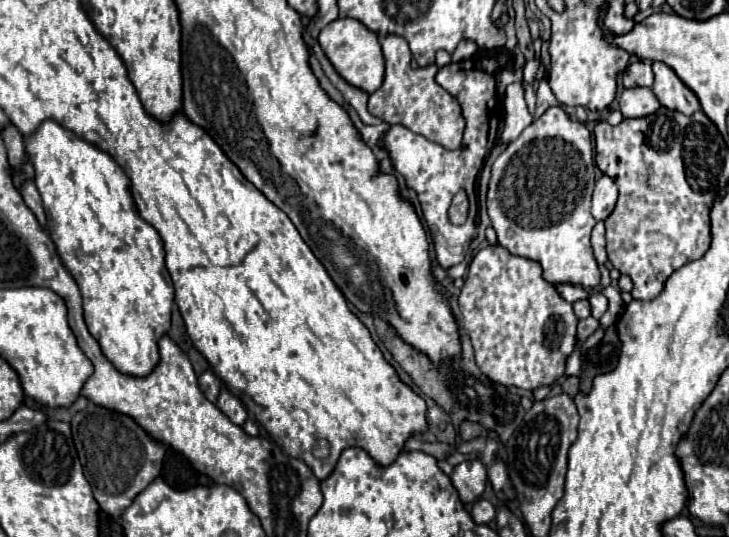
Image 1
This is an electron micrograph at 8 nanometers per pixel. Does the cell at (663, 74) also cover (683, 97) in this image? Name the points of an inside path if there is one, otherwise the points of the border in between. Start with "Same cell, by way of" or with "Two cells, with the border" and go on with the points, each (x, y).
Same cell, by way of (677, 83)

